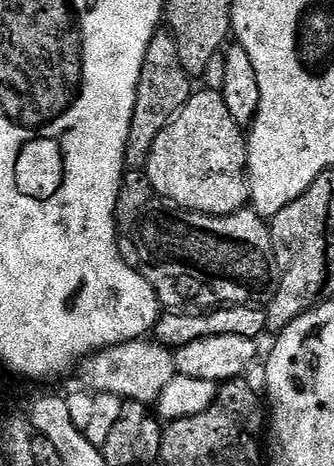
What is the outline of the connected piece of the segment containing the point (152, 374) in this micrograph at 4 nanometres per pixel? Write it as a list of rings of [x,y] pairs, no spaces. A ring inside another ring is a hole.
[[[144,338],[100,350],[81,365],[81,372],[86,386],[95,393],[110,393],[143,406],[157,403],[164,388],[178,374],[175,355],[167,347]]]

